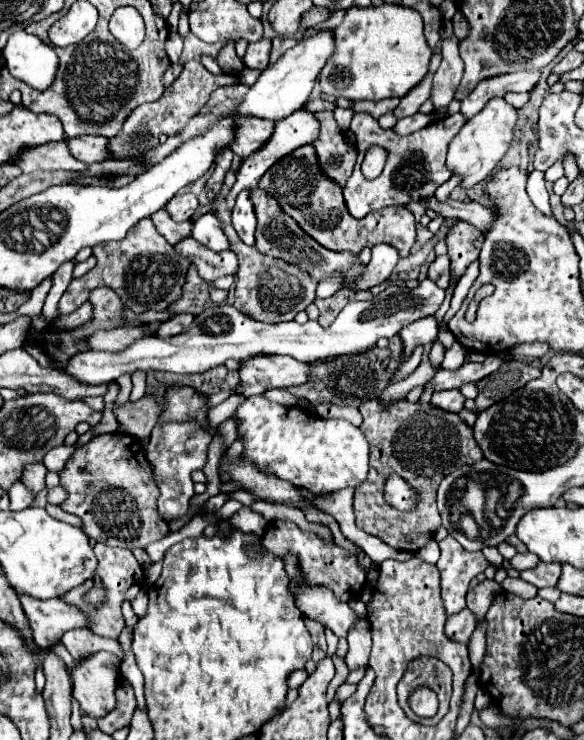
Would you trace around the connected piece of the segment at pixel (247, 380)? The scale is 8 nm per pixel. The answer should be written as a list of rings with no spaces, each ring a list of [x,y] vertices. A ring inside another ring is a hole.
[[[260,354],[260,358],[248,358],[248,362],[240,362],[240,388],[236,392],[242,392],[244,396],[262,394],[270,388],[284,388],[284,386],[296,386],[304,384],[308,380],[308,366],[302,362],[296,362],[290,356],[276,356],[276,354]]]

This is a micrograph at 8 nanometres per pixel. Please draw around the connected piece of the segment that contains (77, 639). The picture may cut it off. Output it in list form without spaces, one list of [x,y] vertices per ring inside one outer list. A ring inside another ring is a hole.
[[[80,628],[80,630],[68,630],[66,636],[62,636],[60,640],[68,652],[74,656],[74,660],[80,660],[84,656],[90,656],[98,650],[106,650],[106,652],[112,652],[116,654],[120,660],[124,658],[124,650],[120,646],[118,640],[106,640],[106,638],[100,638],[96,634],[92,634],[90,630],[86,628]]]

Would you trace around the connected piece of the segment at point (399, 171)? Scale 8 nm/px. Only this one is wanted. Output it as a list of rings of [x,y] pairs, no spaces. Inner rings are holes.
[[[358,112],[350,124],[350,130],[358,138],[358,144],[356,144],[358,162],[354,166],[352,176],[348,178],[348,182],[344,186],[344,198],[346,198],[346,206],[348,206],[350,214],[354,218],[364,218],[364,214],[368,214],[372,210],[380,210],[384,206],[392,206],[392,204],[406,206],[414,200],[424,200],[424,198],[432,196],[434,190],[452,176],[452,172],[446,166],[446,148],[448,148],[450,140],[456,136],[456,132],[464,126],[464,122],[466,122],[464,114],[456,112],[452,116],[430,122],[426,128],[422,128],[418,132],[412,132],[408,136],[398,136],[390,130],[380,128],[378,120],[372,118],[368,112]],[[372,144],[384,146],[388,150],[388,160],[386,160],[384,172],[378,178],[366,180],[360,172],[360,164],[362,164],[366,148]]]

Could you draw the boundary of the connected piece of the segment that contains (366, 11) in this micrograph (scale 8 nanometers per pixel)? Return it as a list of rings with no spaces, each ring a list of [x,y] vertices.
[[[382,4],[382,6],[352,6],[342,24],[334,30],[336,36],[336,52],[320,72],[320,88],[324,94],[332,98],[348,98],[348,100],[384,100],[390,96],[404,96],[410,88],[414,88],[424,74],[428,72],[428,62],[432,50],[426,44],[422,32],[422,18],[416,10],[396,6],[396,4]]]

